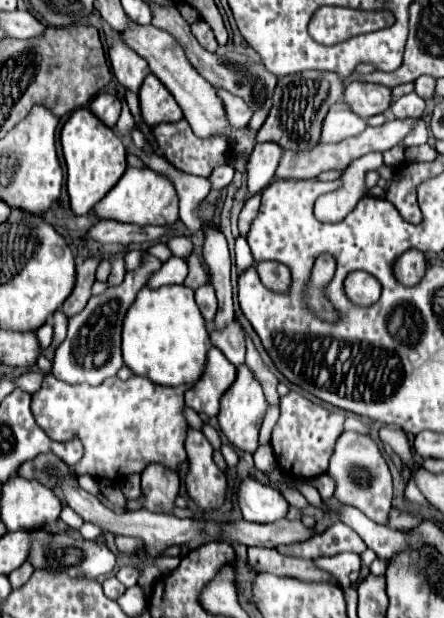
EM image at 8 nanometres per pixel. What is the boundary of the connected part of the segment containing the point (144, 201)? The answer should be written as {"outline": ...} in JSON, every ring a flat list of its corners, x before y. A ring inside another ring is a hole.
{"outline":[[129,166,125,170,125,174,121,176,121,180,117,182,117,186,113,186,113,190,93,208,97,212,99,218,109,218,109,220,121,220,121,222,131,222,131,224,155,224,155,226,163,226,163,224,173,224,177,220,177,192,173,182,163,176,153,172,151,168,133,168]]}

